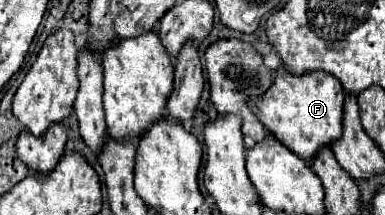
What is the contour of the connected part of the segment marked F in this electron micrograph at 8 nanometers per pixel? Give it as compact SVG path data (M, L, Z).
M284 65L274 71L270 91L258 99L250 99L250 109L264 127L286 147L310 161L322 145L330 145L342 135L342 103L344 91L338 79L326 71L310 71L310 75L290 75Z

